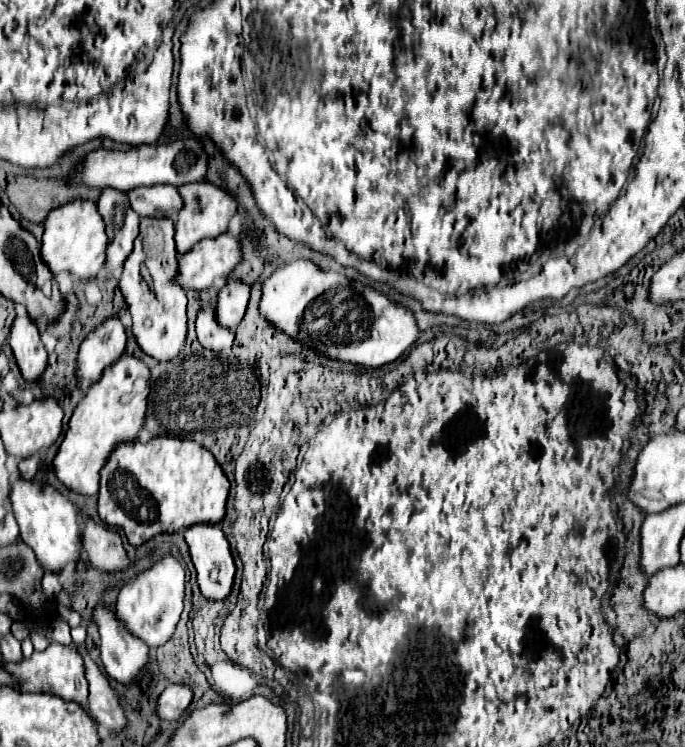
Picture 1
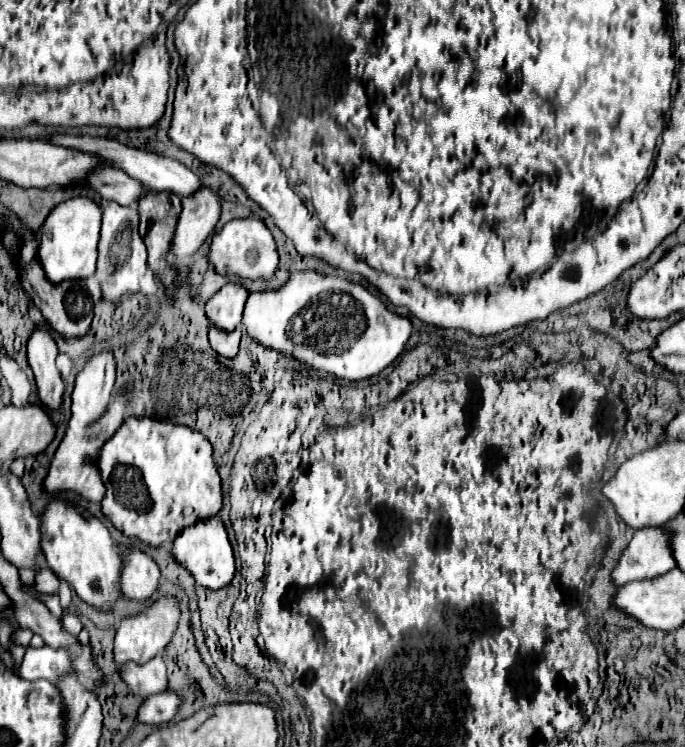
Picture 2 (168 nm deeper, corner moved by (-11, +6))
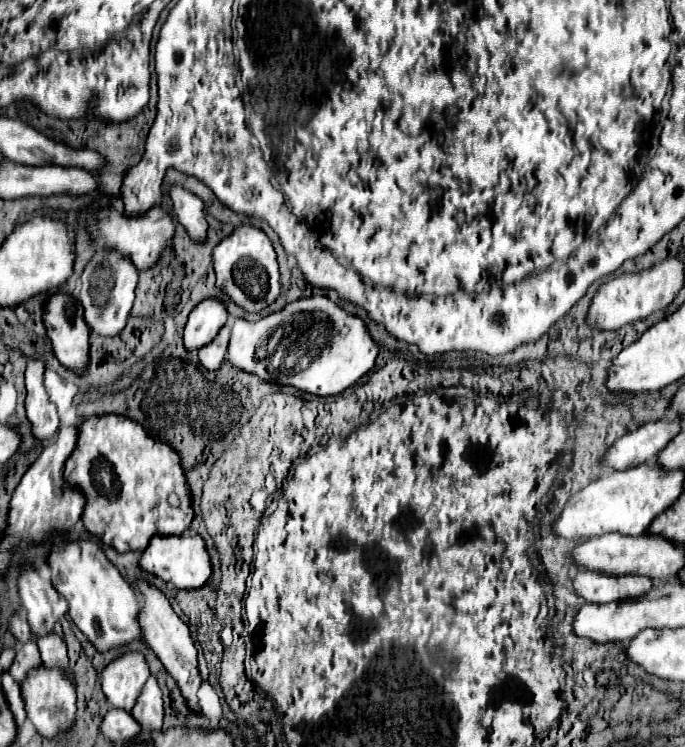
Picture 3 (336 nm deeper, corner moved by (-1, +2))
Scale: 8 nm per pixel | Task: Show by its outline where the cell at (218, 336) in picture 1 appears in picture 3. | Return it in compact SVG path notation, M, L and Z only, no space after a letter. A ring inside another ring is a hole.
M222 327L220 333L216 335L216 339L204 347L198 349L198 355L200 355L200 361L206 369L214 371L220 367L220 363L224 361L226 357L226 349L228 349L228 339L230 339L230 327Z

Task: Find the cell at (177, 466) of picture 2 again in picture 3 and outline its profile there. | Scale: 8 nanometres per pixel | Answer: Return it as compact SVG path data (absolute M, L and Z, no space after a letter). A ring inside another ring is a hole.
M122 415L90 417L80 425L78 443L66 461L64 477L86 493L84 527L120 553L144 551L152 535L182 535L194 519L192 493L178 451L152 439L138 421ZM172 493L178 495L180 509L168 503Z

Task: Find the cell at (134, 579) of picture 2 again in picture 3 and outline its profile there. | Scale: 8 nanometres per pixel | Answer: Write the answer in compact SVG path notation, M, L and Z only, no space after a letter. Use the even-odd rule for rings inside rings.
M138 579L134 583L134 587L138 589L138 593L144 599L144 603L140 607L140 613L138 613L138 623L140 623L140 629L142 629L142 637L152 647L152 651L158 655L158 659L164 663L168 673L176 679L176 683L182 689L182 695L186 697L188 705L194 711L200 711L200 705L198 705L198 699L196 699L196 691L198 691L202 679L200 679L200 673L198 673L196 647L194 647L192 637L190 637L188 625L180 621L180 617L170 607L170 601L166 599L166 595L162 591L158 591L152 583L148 583L144 579Z

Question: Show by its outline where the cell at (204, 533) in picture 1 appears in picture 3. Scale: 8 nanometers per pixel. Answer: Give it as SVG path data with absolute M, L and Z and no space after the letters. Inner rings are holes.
M198 533L186 535L156 535L140 559L140 567L158 575L166 583L174 583L178 589L200 589L212 577L212 561L204 539Z

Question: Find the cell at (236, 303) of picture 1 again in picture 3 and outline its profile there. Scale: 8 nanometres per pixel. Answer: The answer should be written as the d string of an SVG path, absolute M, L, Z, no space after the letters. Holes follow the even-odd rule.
M204 299L202 303L198 303L188 315L188 323L184 329L186 349L200 349L210 343L226 325L226 321L228 311L218 299Z

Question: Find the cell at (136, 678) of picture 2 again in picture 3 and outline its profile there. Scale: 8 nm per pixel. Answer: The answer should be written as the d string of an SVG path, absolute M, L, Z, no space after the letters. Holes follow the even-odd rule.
M152 675L144 687L142 693L136 699L136 705L132 709L132 715L136 717L138 723L142 723L144 729L160 729L162 727L162 691L158 687L156 677Z

